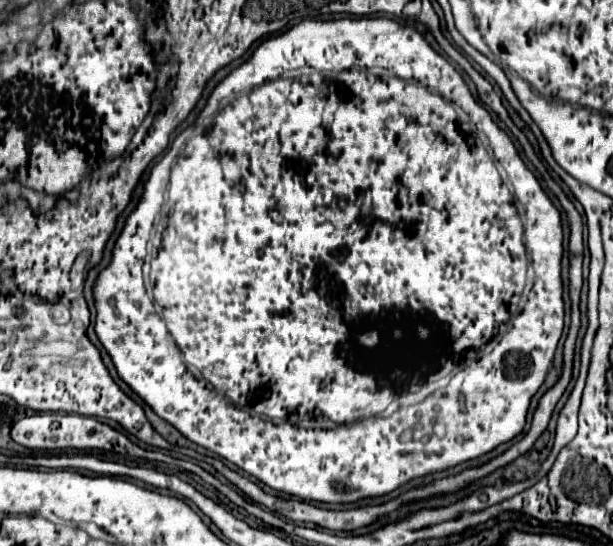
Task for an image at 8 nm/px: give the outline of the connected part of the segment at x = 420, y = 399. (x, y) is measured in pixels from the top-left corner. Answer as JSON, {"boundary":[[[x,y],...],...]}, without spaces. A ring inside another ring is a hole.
{"boundary":[[[343,18],[343,20],[331,20],[331,22],[319,22],[319,20],[303,20],[301,24],[297,24],[295,28],[291,28],[289,32],[281,34],[281,36],[273,36],[269,40],[265,40],[253,54],[253,58],[235,68],[209,96],[207,100],[207,106],[205,106],[205,112],[197,118],[197,122],[184,130],[174,140],[173,148],[153,166],[151,170],[151,176],[149,180],[145,182],[145,192],[139,200],[139,206],[131,212],[131,216],[127,218],[127,224],[123,228],[123,232],[119,234],[117,242],[115,242],[115,248],[113,248],[113,260],[111,264],[99,274],[99,280],[95,284],[95,304],[97,304],[97,320],[95,320],[95,332],[101,340],[101,344],[107,348],[107,352],[111,354],[113,358],[113,364],[119,372],[119,376],[133,388],[133,392],[137,392],[155,412],[157,416],[161,416],[163,420],[167,420],[169,424],[173,424],[183,436],[187,436],[191,442],[219,454],[221,458],[229,460],[231,464],[239,466],[241,470],[245,470],[247,474],[259,478],[261,482],[265,482],[269,488],[277,490],[277,492],[285,492],[289,496],[297,496],[301,500],[311,500],[311,502],[337,502],[337,504],[343,504],[343,502],[355,502],[359,498],[367,498],[367,496],[383,496],[383,494],[389,494],[393,492],[397,486],[401,486],[403,482],[411,480],[411,478],[421,478],[425,474],[431,474],[431,472],[439,472],[439,470],[445,470],[449,466],[455,466],[463,460],[471,460],[471,458],[477,458],[485,452],[491,452],[495,446],[511,440],[515,434],[519,434],[525,426],[525,414],[527,414],[527,408],[529,408],[529,402],[533,398],[533,394],[539,390],[539,386],[543,384],[545,376],[547,376],[547,370],[551,366],[551,360],[553,360],[553,354],[555,354],[555,348],[557,348],[557,342],[561,338],[561,332],[563,332],[563,290],[561,290],[561,254],[563,254],[563,232],[561,232],[561,214],[559,210],[551,204],[549,196],[541,190],[537,178],[525,168],[525,164],[521,162],[513,142],[509,140],[509,136],[497,128],[497,124],[491,120],[491,114],[471,96],[467,84],[463,82],[461,74],[443,58],[439,56],[427,42],[425,38],[411,26],[399,26],[397,22],[389,20],[389,18],[359,18],[359,20],[351,20],[351,18]],[[183,134],[191,136],[187,140],[187,144],[183,141]],[[181,144],[185,144],[183,152],[177,156]],[[162,208],[169,208],[167,214],[167,220],[165,220],[165,230],[161,234],[161,244],[159,244],[159,250],[155,254],[155,258],[151,260],[151,282],[153,282],[153,296],[151,298],[145,290],[145,284],[143,284],[143,274],[141,274],[141,268],[145,262],[147,256],[148,242],[156,235],[159,224],[154,222],[163,222],[162,219],[157,219],[155,216],[161,214]],[[535,244],[539,244],[539,264],[535,264]],[[532,265],[534,272],[539,272],[539,284],[533,284],[531,292],[529,292],[529,298],[523,306],[523,310],[513,318],[511,322],[511,316],[518,312],[521,306],[522,292],[526,284],[527,267]],[[445,364],[463,364],[463,370],[459,370],[453,380],[449,382],[449,386],[445,390],[439,390],[439,368],[443,368]],[[425,368],[431,368],[430,375],[425,374]],[[303,420],[331,420],[335,422],[331,428],[305,428],[301,426],[299,422]]]}

